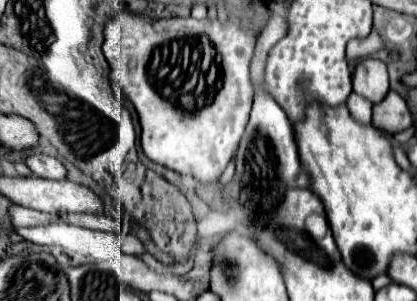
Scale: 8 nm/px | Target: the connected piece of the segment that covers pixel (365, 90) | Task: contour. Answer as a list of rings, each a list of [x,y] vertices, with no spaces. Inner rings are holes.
[[[365,58],[353,74],[353,90],[373,104],[383,102],[389,92],[387,66],[377,58]]]

